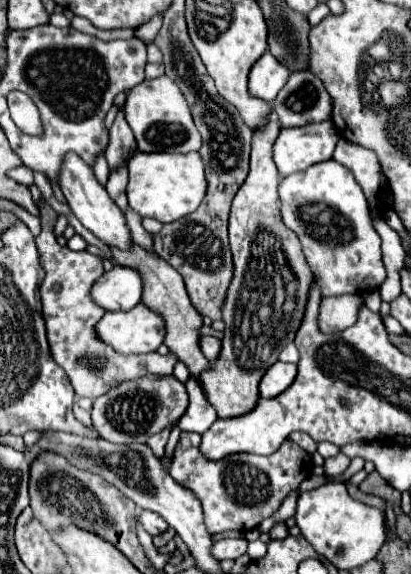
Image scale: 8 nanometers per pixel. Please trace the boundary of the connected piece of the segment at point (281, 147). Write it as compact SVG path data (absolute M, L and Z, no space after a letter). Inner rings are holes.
M326 120L320 124L306 124L300 128L282 128L274 142L274 164L282 176L290 176L294 172L306 170L316 162L330 160L338 140L340 140L340 134L332 120Z

